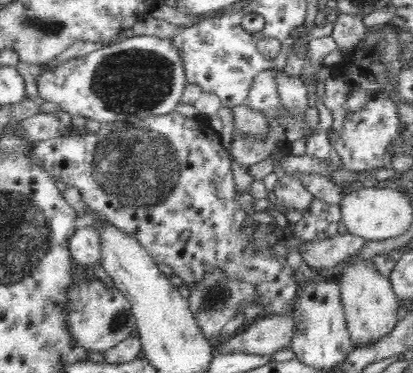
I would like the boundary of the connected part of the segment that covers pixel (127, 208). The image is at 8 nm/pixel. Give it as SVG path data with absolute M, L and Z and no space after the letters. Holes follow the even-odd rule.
M176 111L164 116L149 116L133 124L115 121L101 124L94 134L80 131L77 135L57 135L34 143L25 150L24 156L48 173L53 181L63 181L65 185L79 189L87 212L93 217L93 225L97 228L109 226L134 237L157 265L169 265L188 288L205 270L221 266L228 274L259 286L257 305L263 307L262 317L291 311L289 305L296 297L299 276L291 270L287 260L275 260L268 252L257 255L252 248L245 252L244 245L248 245L256 223L249 227L243 224L248 216L255 214L253 203L256 199L249 190L237 195L231 167L233 159L222 146L220 133L208 121L185 117ZM186 230L190 232L189 238L182 243L180 236Z

